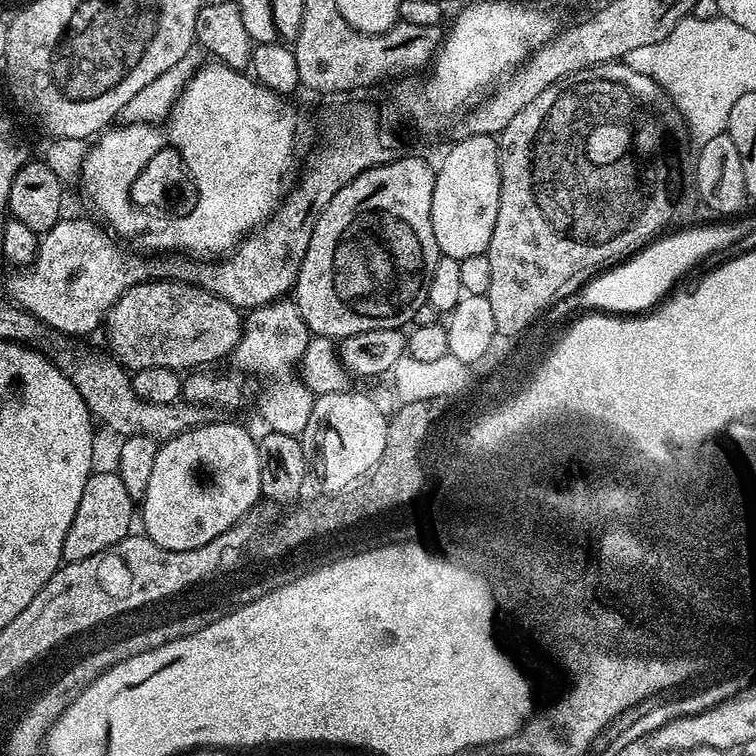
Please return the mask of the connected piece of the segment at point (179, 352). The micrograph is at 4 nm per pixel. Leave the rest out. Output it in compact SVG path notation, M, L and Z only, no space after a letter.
M154 280L146 284L136 284L133 288L127 288L125 292L118 297L108 309L106 313L106 329L108 328L108 344L112 347L111 355L115 357L119 363L123 364L129 370L137 368L149 368L150 366L162 366L169 368L175 372L183 373L184 368L187 370L200 370L205 366L212 366L215 360L231 357L232 351L238 346L238 342L244 333L245 317L242 315L241 309L235 308L230 302L226 302L222 298L218 298L212 292L208 292L205 288L198 288L195 284L181 284L179 280Z

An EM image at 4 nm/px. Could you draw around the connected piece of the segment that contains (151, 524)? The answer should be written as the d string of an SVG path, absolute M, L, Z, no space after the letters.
M205 422L163 441L142 501L143 531L166 550L194 550L230 530L257 507L262 493L260 445L240 424Z

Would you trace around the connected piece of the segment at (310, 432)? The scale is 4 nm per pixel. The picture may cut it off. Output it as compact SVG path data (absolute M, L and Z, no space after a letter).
M327 392L316 396L314 410L310 414L310 422L306 426L303 439L306 441L306 451L311 467L320 475L320 484L328 494L343 492L354 483L361 480L368 471L382 458L382 450L386 450L386 430L388 429L389 417L367 396L364 392Z

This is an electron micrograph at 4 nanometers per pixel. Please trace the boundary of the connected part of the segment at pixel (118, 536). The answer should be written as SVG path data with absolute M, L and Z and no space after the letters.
M93 471L86 486L82 486L82 499L78 502L78 510L74 510L74 522L70 522L70 530L66 530L66 538L62 542L64 560L78 562L82 558L90 558L90 554L98 554L114 546L114 542L122 542L122 538L133 531L132 508L134 502L119 472Z

